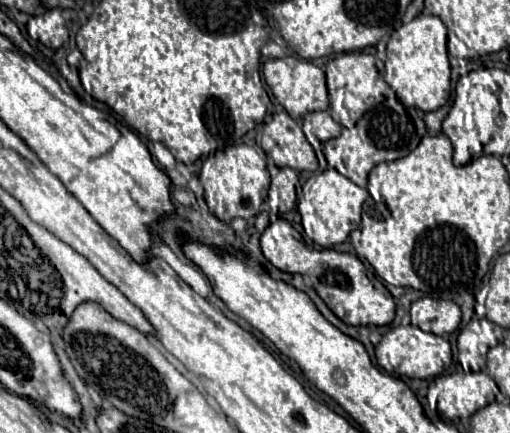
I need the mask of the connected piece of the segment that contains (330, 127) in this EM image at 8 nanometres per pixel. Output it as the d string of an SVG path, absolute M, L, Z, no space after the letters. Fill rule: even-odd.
M314 111L305 116L302 130L308 142L312 145L318 159L318 172L327 169L327 161L323 154L323 146L328 139L334 139L340 135L342 127L336 123L328 111Z

